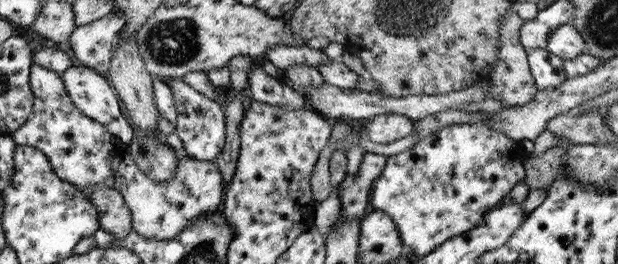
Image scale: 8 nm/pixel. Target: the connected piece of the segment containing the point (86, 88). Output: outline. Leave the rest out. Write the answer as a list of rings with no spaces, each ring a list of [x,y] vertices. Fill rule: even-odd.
[[[73,64],[68,70],[61,73],[61,77],[68,96],[86,116],[105,126],[122,143],[125,143],[127,146],[131,143],[136,136],[136,130],[134,130],[134,126],[130,124],[130,120],[126,117],[124,108],[119,102],[117,90],[111,85],[108,78],[94,69],[76,64]]]

